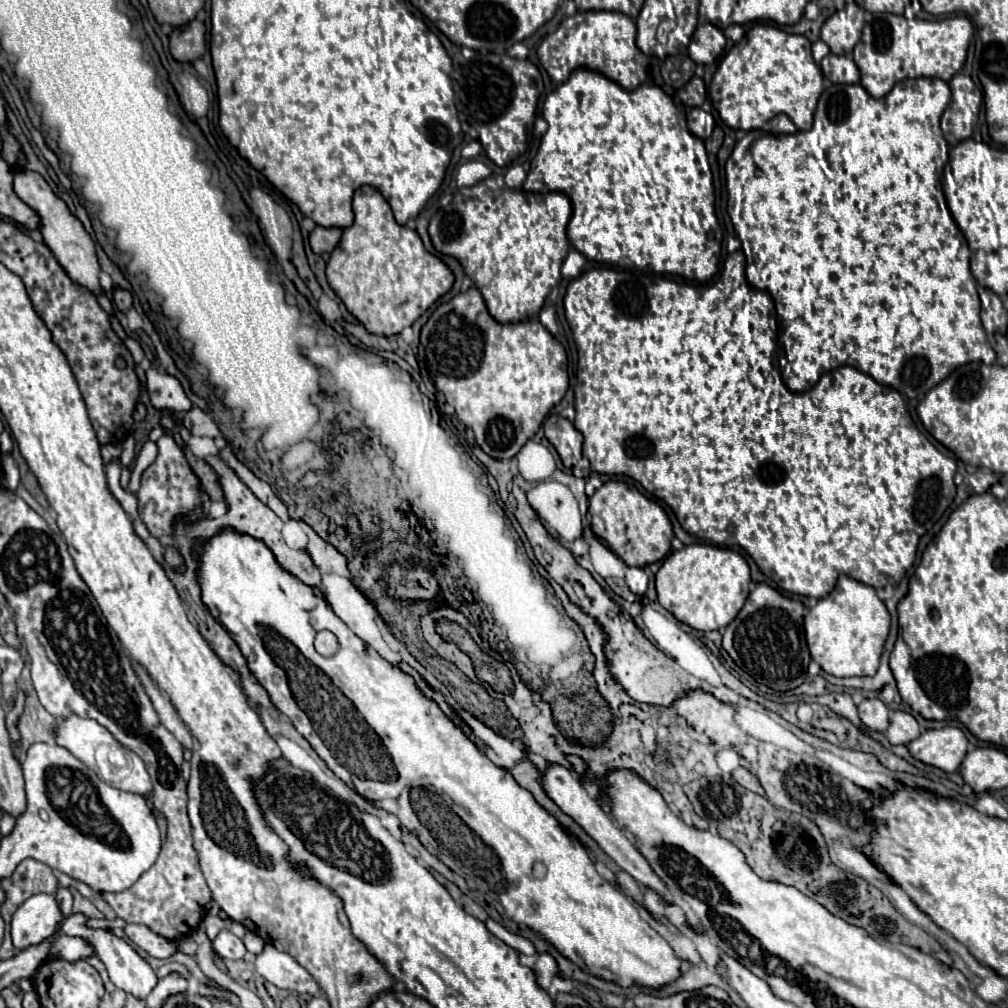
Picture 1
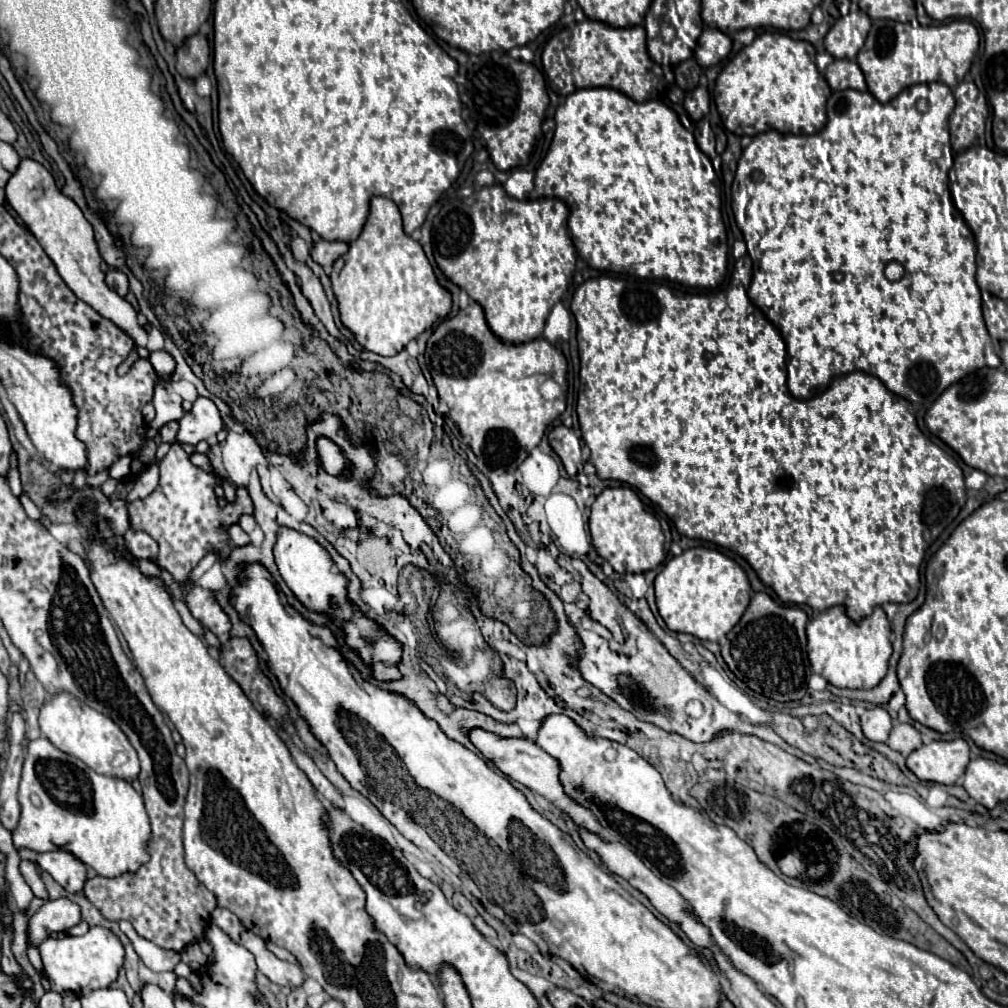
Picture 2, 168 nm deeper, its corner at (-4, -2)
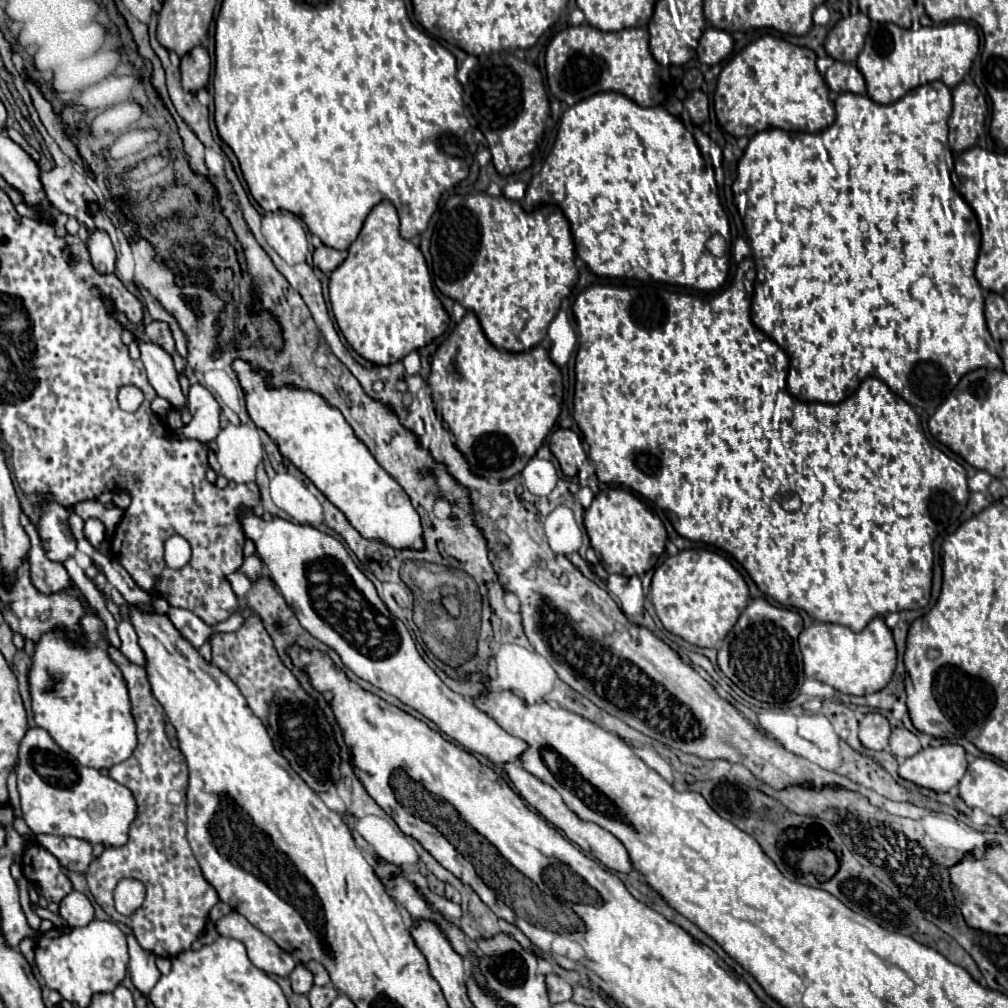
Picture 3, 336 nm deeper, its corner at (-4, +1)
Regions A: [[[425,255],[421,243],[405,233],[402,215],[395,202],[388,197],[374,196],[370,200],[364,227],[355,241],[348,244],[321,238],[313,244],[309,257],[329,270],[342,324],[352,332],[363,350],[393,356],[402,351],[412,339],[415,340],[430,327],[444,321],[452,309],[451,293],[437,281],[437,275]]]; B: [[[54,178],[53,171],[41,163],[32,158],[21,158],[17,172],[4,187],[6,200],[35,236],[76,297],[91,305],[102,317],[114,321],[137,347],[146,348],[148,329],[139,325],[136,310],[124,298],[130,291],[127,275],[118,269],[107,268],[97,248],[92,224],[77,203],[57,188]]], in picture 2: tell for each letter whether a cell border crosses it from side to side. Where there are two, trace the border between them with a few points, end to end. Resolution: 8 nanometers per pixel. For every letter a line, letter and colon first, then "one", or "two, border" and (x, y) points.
A: two, border (348, 244), (347, 250), (330, 269)
B: two, border (107, 268), (104, 275), (105, 282), (123, 298)

